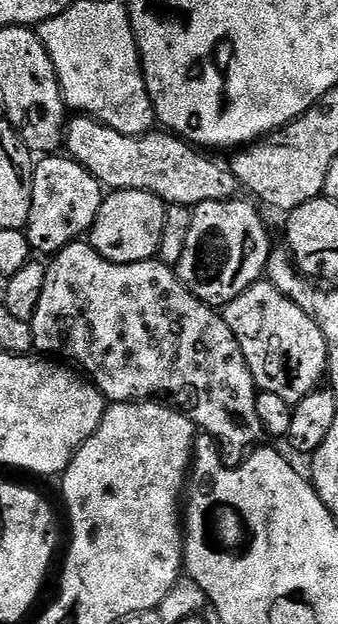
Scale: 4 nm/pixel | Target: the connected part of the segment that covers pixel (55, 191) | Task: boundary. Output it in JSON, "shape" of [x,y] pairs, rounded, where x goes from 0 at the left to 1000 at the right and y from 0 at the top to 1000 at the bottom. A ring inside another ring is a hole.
{"shape":[[[130,248],[95,274],[89,351],[77,362],[98,407],[163,409],[269,369],[314,309],[290,287],[198,248]]]}

